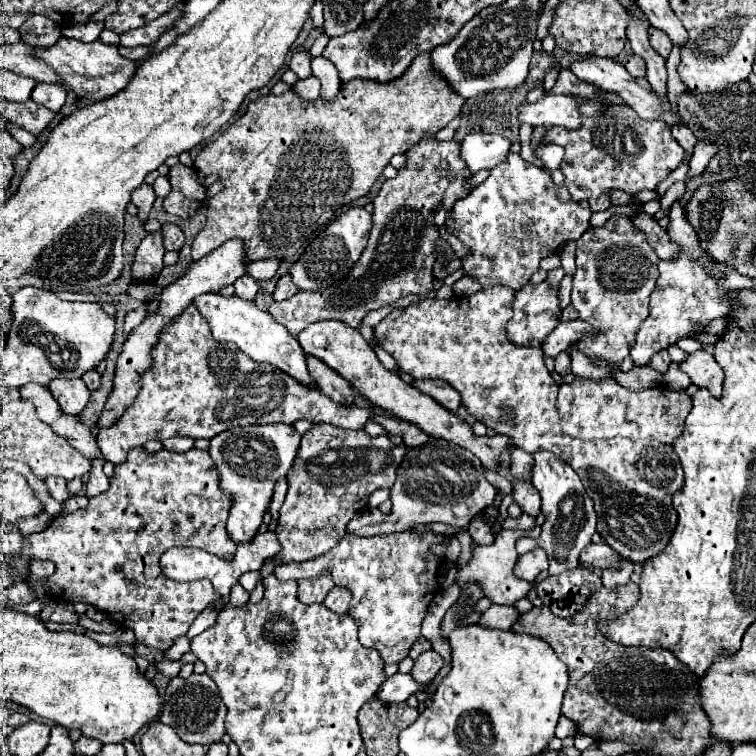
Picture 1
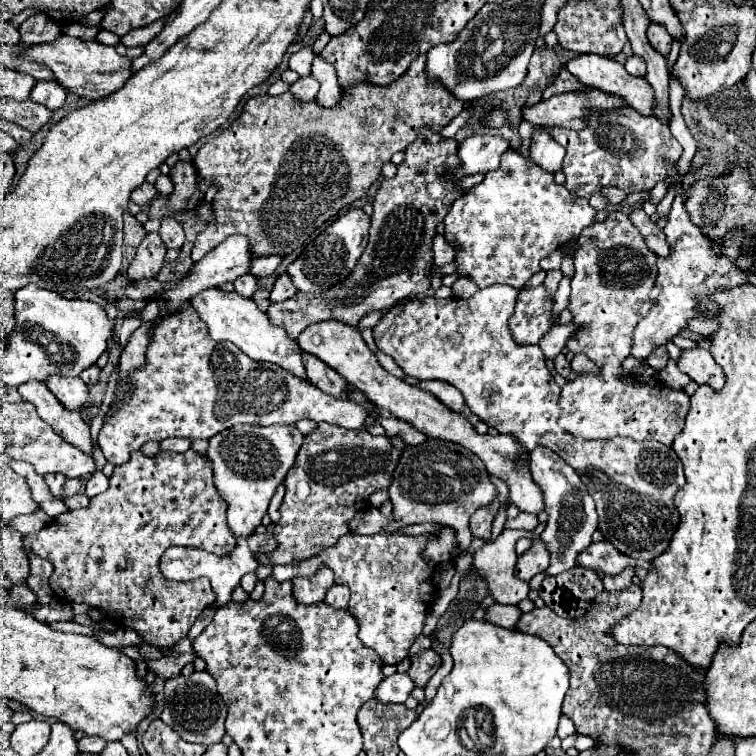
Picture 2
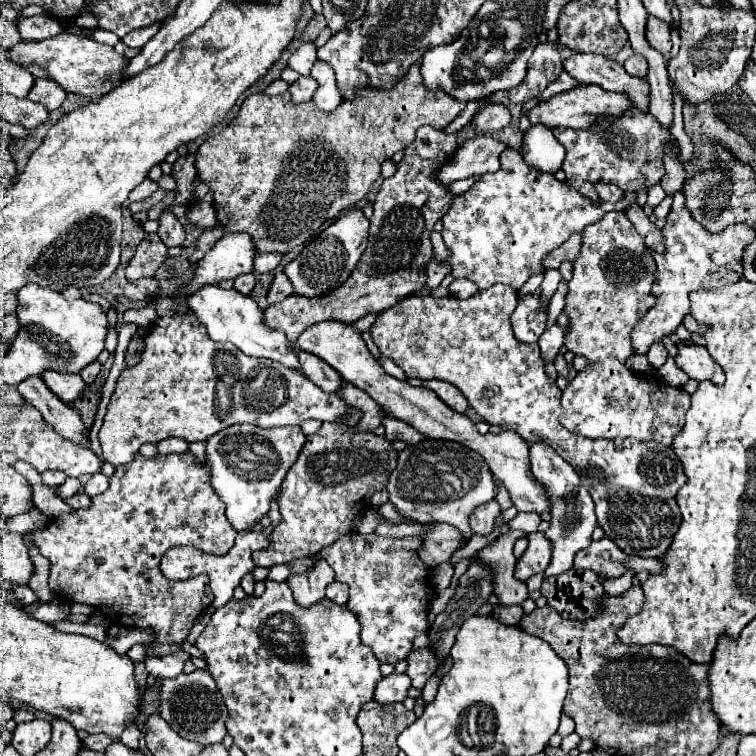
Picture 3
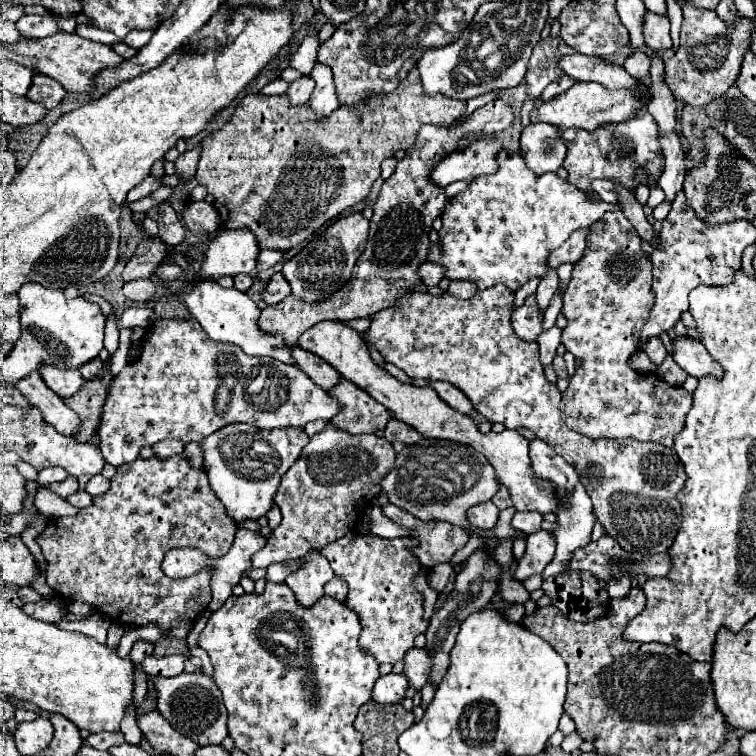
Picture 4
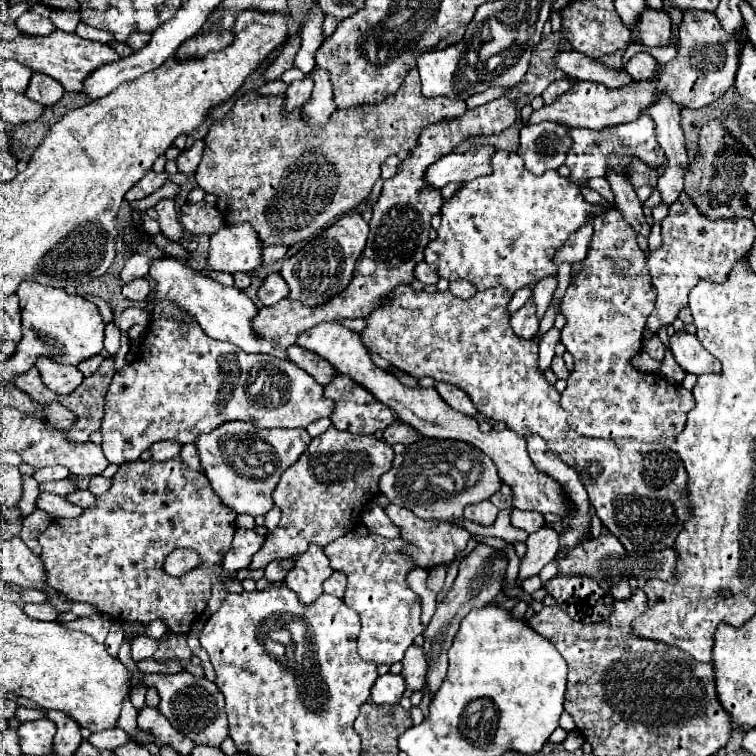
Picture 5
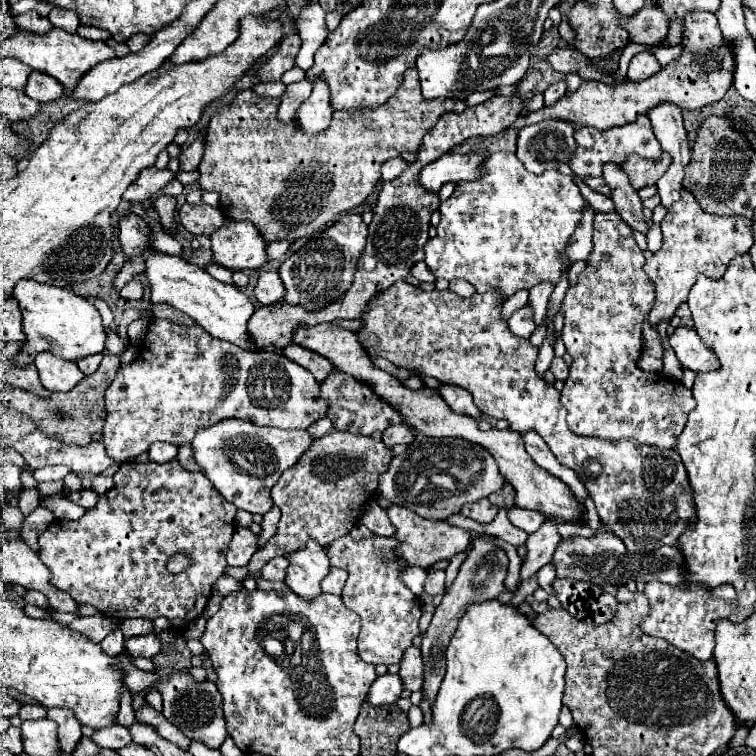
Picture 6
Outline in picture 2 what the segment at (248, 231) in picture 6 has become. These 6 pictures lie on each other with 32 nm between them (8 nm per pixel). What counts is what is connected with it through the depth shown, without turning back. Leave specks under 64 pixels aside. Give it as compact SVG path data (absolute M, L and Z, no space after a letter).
M228 236L228 240L220 242L212 252L208 252L200 262L196 262L190 270L190 276L184 278L178 286L174 286L170 292L166 292L162 298L168 300L170 304L170 312L176 312L182 304L186 304L192 296L196 296L198 292L206 290L206 288L218 288L224 282L234 282L238 276L248 274L250 272L250 264L252 264L252 250L248 244L246 236Z

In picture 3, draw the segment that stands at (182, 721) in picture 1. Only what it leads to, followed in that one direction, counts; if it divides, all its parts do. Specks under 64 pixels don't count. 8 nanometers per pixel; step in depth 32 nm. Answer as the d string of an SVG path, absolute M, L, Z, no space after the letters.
M196 670L192 674L180 674L176 678L160 680L160 716L184 738L198 742L202 746L218 744L224 740L226 732L226 706L222 702L220 690L214 678L206 670Z

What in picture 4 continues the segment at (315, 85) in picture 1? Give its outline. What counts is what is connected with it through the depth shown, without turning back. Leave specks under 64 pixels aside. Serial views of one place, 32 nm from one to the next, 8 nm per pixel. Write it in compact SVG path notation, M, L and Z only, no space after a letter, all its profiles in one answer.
M302 76L300 80L294 80L288 88L288 98L290 98L290 104L292 106L300 106L300 104L306 104L312 96L312 90L314 90L314 80L310 76Z

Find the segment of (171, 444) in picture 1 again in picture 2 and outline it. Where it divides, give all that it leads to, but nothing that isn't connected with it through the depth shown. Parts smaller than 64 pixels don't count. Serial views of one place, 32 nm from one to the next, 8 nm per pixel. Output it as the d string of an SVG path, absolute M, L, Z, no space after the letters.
M168 438L168 440L162 440L160 442L160 450L164 452L186 452L190 448L190 440L184 440L184 438Z

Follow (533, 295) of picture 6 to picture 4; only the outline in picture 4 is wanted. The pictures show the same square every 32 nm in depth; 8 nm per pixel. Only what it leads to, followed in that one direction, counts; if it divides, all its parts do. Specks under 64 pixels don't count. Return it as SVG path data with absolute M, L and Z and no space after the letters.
M550 272L548 276L544 276L538 284L538 290L536 290L536 300L538 300L538 308L540 312L544 314L544 310L548 308L552 296L556 294L558 290L558 274L556 272Z

